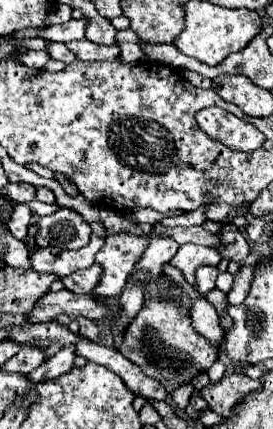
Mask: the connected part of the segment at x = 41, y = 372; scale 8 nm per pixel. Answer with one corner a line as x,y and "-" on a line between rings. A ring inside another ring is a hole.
67,345
57,355
53,355
43,365
39,365
33,373
29,373
29,379
31,381
43,381
43,379
51,379
51,377
59,377
63,373
69,373
73,369
75,357
77,357
75,347

